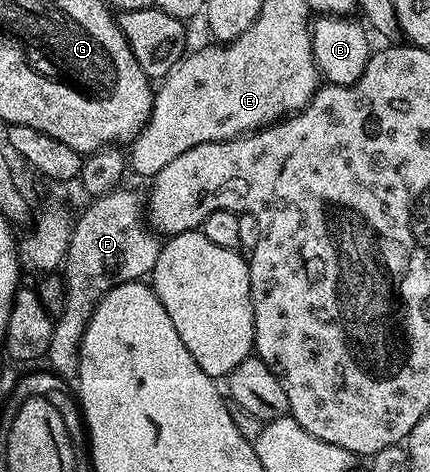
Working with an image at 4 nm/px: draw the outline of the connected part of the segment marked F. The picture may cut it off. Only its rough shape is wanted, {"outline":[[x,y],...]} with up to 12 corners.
{"outline":[[119,188],[77,215],[45,361],[78,373],[98,300],[153,275],[159,235]]}

